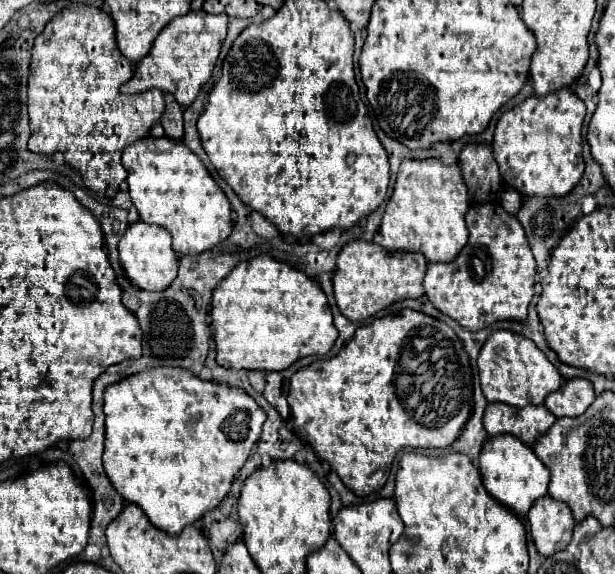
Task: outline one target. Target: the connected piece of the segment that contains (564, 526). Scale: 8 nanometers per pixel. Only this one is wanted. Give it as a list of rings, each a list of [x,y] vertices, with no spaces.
[[[545,496],[529,512],[529,524],[537,550],[543,556],[551,556],[569,542],[575,520],[565,502]]]

